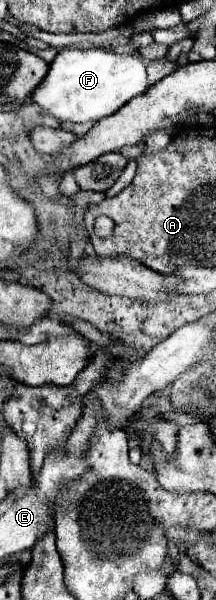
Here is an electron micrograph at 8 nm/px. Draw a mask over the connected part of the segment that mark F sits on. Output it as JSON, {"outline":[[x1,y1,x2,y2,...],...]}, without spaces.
{"outline":[[102,48,58,52,42,84,32,92,32,100,54,118,70,122,98,122,116,114,128,100,150,88,146,78,146,62,138,54,114,54]]}

